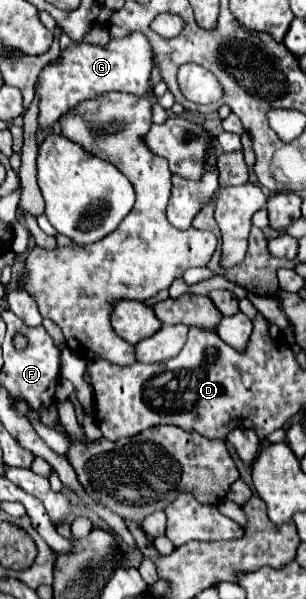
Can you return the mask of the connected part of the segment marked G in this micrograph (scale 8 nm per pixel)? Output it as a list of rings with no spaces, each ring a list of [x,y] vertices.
[[[131,31],[121,39],[111,39],[105,47],[69,45],[61,49],[55,63],[39,73],[35,93],[39,95],[39,129],[47,131],[57,119],[85,99],[93,99],[107,91],[125,91],[147,95],[153,69],[153,47],[141,31]]]

